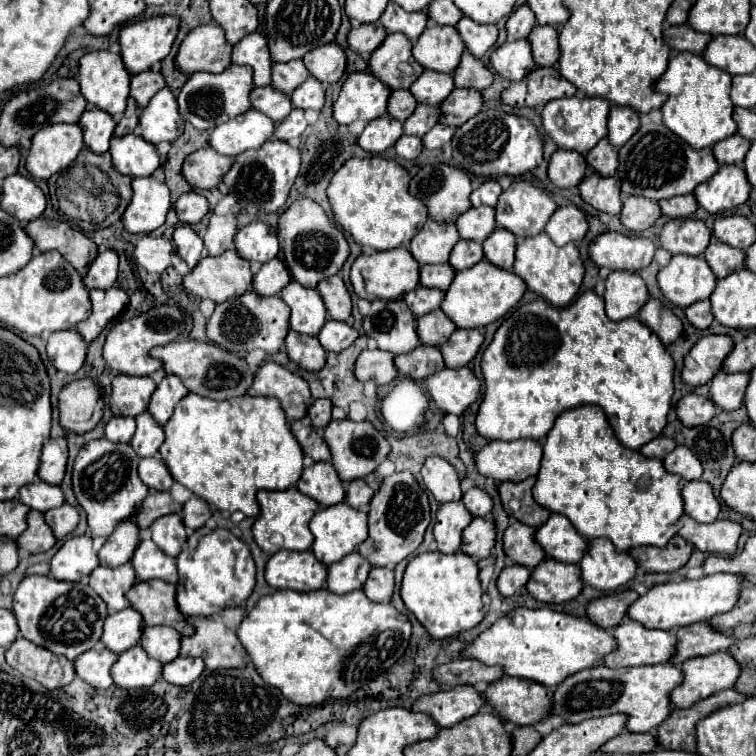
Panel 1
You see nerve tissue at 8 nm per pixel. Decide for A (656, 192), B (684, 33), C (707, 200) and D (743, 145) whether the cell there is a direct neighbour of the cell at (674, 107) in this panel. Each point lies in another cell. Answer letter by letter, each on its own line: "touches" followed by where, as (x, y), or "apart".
A: touches (684, 140)
B: touches (689, 52)
C: apart
D: touches (724, 139)

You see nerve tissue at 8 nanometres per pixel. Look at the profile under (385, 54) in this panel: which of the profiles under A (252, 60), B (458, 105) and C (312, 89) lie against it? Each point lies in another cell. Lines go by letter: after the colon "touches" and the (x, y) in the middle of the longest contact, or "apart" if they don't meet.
A: apart
B: apart
C: apart

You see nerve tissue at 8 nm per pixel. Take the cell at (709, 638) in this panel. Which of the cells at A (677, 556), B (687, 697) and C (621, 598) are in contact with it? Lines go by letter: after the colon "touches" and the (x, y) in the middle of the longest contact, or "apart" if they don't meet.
A: apart
B: touches (703, 655)
C: apart

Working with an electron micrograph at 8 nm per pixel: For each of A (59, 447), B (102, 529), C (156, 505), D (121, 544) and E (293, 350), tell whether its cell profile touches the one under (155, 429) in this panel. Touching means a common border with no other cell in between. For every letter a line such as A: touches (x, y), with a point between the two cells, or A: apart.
A: apart
B: touches (134, 450)
C: apart
D: apart
E: apart

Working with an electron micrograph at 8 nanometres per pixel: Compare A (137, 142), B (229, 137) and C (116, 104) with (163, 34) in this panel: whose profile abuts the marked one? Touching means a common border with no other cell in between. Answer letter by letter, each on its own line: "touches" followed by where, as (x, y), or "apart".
A: apart
B: apart
C: touches (124, 64)

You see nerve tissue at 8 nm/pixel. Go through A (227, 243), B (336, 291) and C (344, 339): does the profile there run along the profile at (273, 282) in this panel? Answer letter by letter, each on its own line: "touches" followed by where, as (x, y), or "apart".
A: apart
B: apart
C: apart

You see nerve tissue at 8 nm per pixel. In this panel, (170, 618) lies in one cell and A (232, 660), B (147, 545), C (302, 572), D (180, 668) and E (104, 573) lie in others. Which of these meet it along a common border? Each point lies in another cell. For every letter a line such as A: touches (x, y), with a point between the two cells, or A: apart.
A: touches (192, 625)
B: touches (157, 578)
C: apart
D: apart
E: touches (127, 591)

